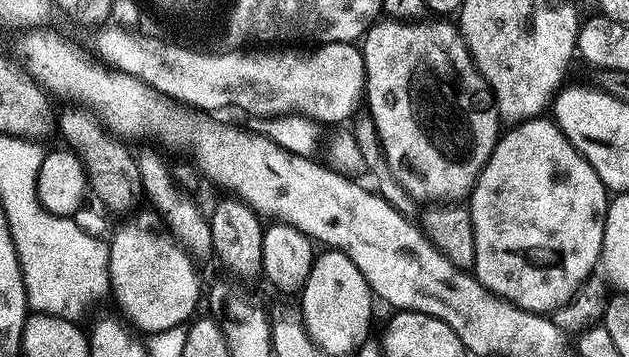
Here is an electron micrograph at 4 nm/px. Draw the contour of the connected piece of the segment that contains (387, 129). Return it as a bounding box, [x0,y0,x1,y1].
[362,19,502,199]

